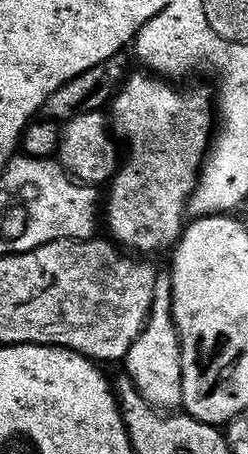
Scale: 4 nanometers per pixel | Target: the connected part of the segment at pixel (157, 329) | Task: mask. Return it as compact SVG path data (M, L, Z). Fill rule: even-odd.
M159 273L150 319L124 359L125 366L125 373L134 381L134 386L148 405L162 412L174 412L182 406L182 345L172 316L172 284L169 273Z

